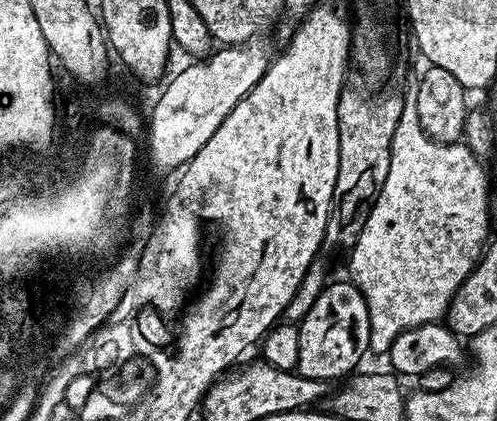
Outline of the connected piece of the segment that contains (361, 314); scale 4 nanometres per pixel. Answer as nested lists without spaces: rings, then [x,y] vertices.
[[[347,279],[344,281],[332,280],[317,299],[317,303],[313,303],[313,307],[309,307],[309,315],[305,315],[303,320],[298,322],[298,326],[301,335],[301,351],[299,352],[299,368],[297,371],[309,379],[331,383],[334,382],[334,377],[346,378],[356,368],[354,365],[363,356],[368,356],[371,348],[369,343],[369,307],[365,303],[359,288]]]

